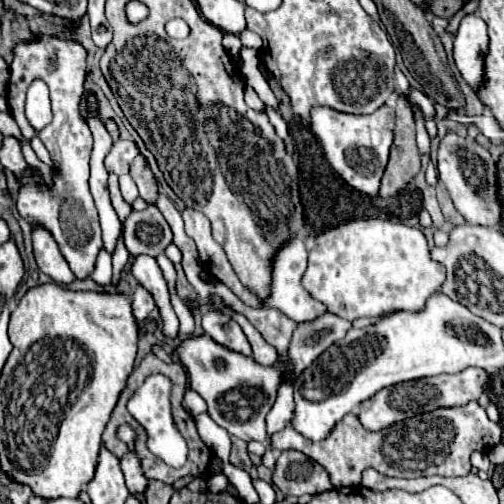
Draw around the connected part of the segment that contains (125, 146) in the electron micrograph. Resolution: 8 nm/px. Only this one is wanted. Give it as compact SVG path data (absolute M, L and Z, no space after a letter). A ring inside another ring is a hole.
M119 140L113 144L111 152L105 158L105 166L109 172L115 174L127 174L131 160L139 154L137 146L131 140Z

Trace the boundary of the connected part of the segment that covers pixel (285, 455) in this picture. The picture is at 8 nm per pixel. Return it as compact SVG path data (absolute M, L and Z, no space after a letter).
M285 450L279 454L273 470L273 484L285 496L321 494L333 488L327 472L297 450Z

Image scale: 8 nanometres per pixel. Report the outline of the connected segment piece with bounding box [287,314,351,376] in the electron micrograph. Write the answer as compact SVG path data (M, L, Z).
M323 314L313 322L299 324L293 332L287 356L293 374L301 374L321 352L325 352L333 342L341 340L349 328L351 322L335 314Z

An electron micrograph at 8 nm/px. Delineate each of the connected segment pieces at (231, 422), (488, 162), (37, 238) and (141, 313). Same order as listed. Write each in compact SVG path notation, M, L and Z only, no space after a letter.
M189 336L177 348L175 354L179 356L181 364L187 368L189 374L189 388L195 390L209 406L209 416L225 428L231 436L249 440L267 440L265 432L265 416L271 410L279 386L279 368L271 366L265 368L257 364L249 356L241 356L241 352L229 352L229 348L221 348L209 336Z
M449 130L439 140L439 148L437 148L437 170L439 170L441 184L449 190L455 208L465 216L465 220L469 220L473 224L483 224L483 226L499 226L499 222L501 222L501 204L497 200L495 160L489 156L489 152L483 146L479 146L475 140L469 142L467 138L461 138L461 136L457 136L455 132Z
M41 224L33 226L33 254L41 272L45 272L57 284L71 284L75 280L67 260L61 256L51 232L45 232Z
M137 286L133 292L133 314L135 314L135 318L145 320L153 308L155 308L155 300L153 300L151 292L143 286Z

